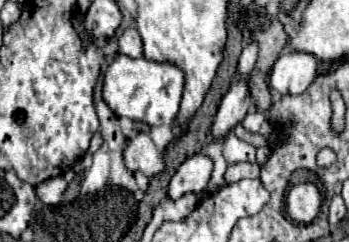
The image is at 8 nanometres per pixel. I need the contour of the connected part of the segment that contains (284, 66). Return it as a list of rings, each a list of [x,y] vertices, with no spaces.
[[[284,49],[272,67],[268,87],[274,97],[298,95],[316,79],[318,61],[306,53],[294,53]]]

